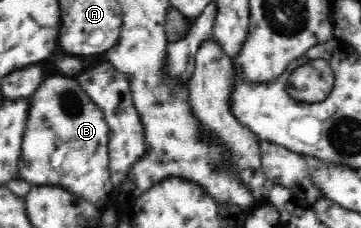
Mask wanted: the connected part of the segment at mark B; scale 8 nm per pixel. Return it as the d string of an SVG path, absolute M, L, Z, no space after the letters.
M57 74L43 82L31 96L27 130L23 136L23 154L19 162L19 178L32 185L61 187L81 195L99 208L105 208L114 196L109 166L109 125L103 109L89 97L74 76Z

